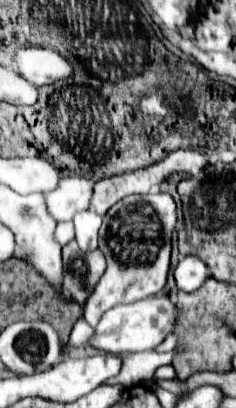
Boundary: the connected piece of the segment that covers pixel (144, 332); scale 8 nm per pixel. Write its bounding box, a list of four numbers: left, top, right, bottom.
[89,295,177,355]

